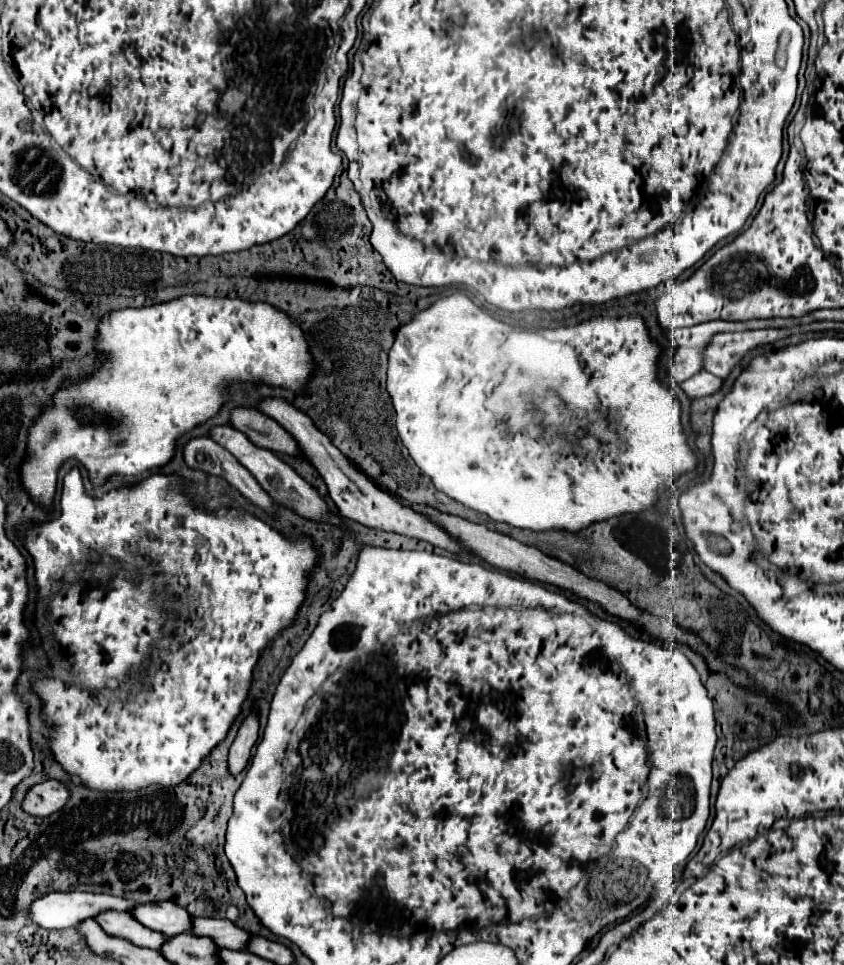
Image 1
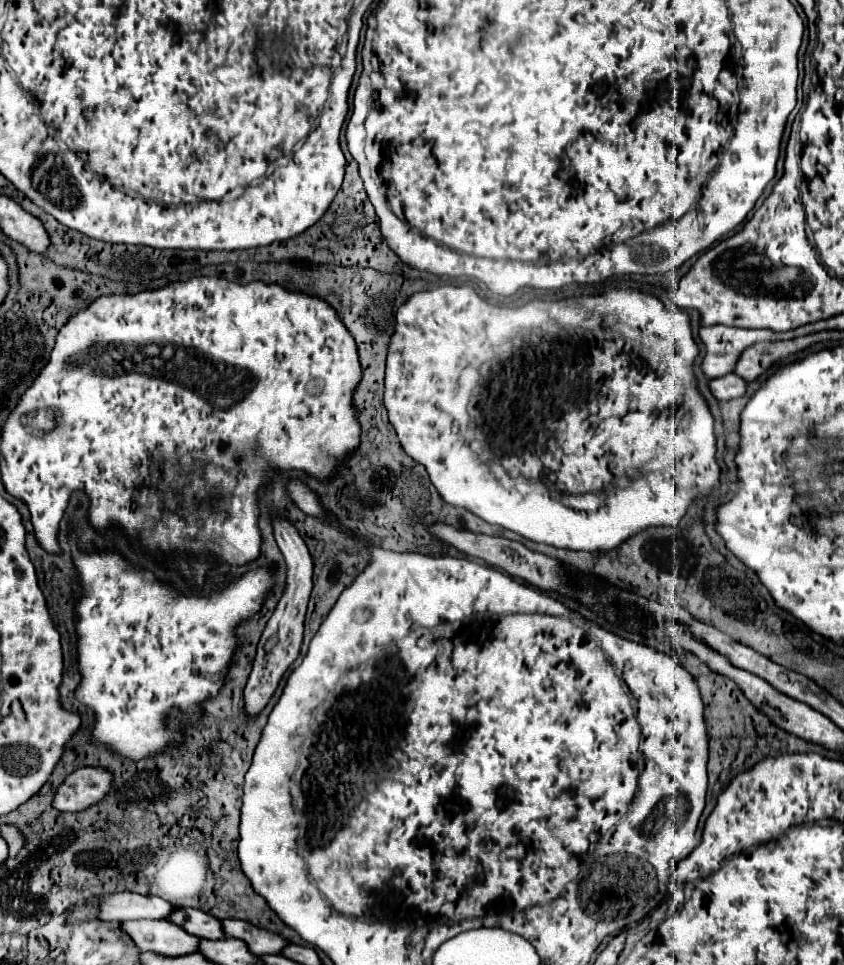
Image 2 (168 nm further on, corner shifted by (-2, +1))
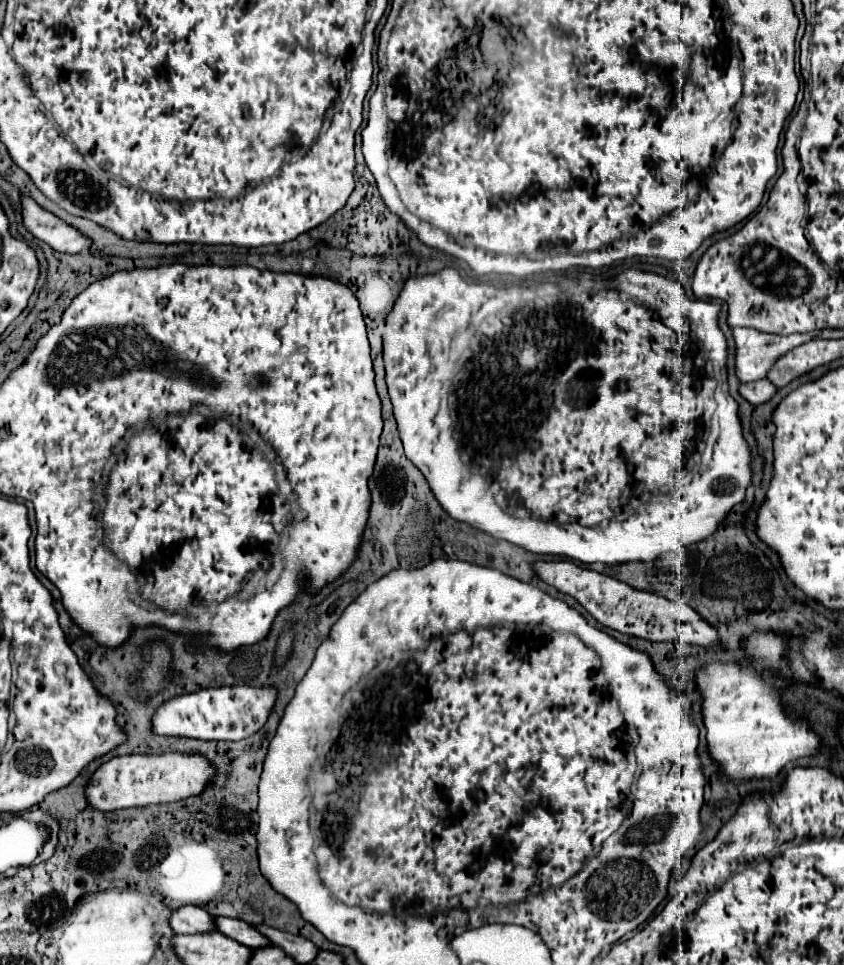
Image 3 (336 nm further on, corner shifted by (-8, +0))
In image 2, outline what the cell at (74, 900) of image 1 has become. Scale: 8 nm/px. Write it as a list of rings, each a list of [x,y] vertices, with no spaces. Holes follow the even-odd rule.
[[[118,892],[100,896],[100,916],[106,922],[122,920],[166,920],[176,908],[156,896],[142,896],[134,892]]]

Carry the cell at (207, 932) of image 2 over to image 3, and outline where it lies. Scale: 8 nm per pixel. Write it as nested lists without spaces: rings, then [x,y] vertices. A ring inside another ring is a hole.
[[[214,917],[216,921],[216,931],[232,937],[234,941],[240,941],[242,945],[248,945],[250,949],[258,949],[258,947],[266,947],[268,939],[262,937],[252,925],[240,921],[240,919],[230,919],[230,917]]]

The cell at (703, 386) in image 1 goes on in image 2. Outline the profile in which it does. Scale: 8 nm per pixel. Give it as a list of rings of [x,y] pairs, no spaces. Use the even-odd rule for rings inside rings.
[[[736,374],[714,378],[710,382],[710,390],[720,402],[722,400],[734,400],[734,398],[740,398],[746,394],[746,380],[736,376]]]

